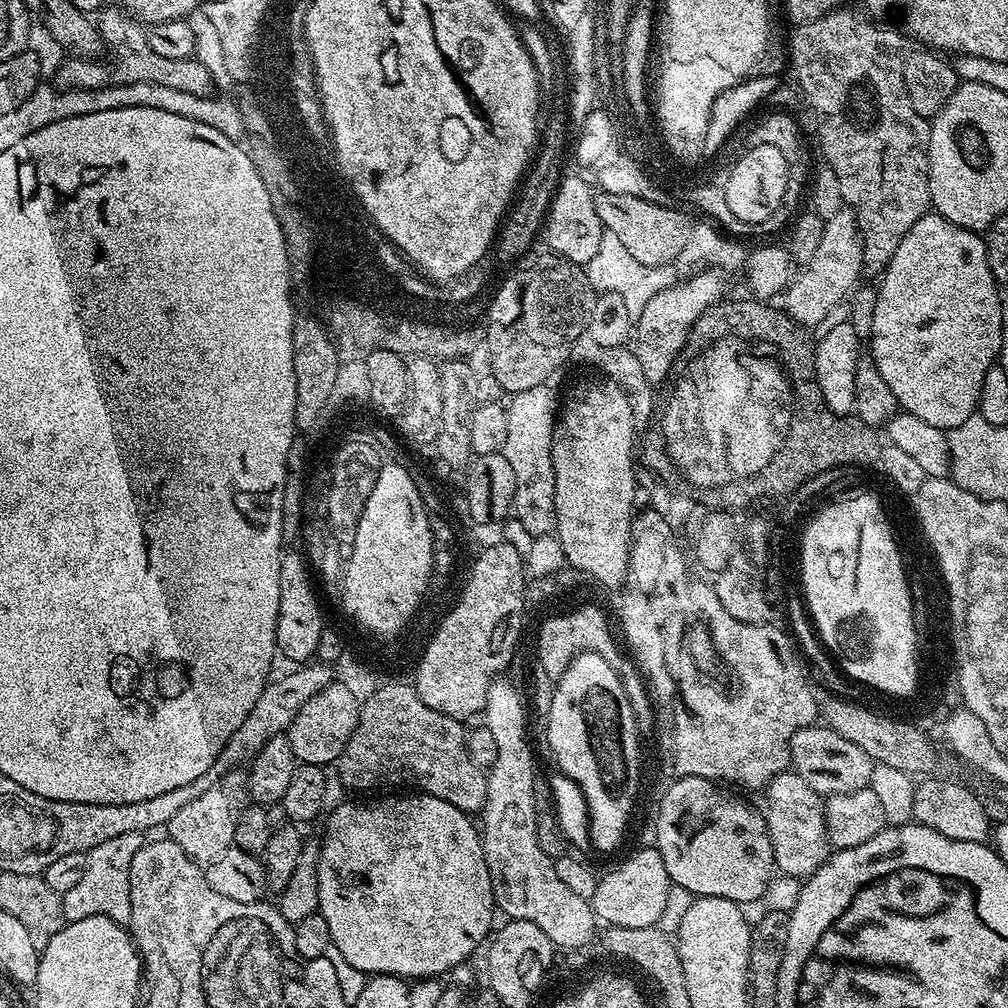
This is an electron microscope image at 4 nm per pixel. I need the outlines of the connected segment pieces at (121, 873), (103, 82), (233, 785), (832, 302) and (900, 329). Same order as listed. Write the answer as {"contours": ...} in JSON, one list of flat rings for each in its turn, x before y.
{"contours":[[[141,832,120,834,101,845,92,847,86,854,86,873,73,889,61,895,63,916,67,923,94,916,109,916,119,924,126,924,130,914,129,870,134,854,146,842]],[[108,6,98,16,100,38,103,47,112,51,112,65,99,64,99,59,96,58,72,58,68,64,68,76,72,79,69,81,73,85,82,88,100,88,111,84,146,82,158,83,159,86,168,86,173,90,182,90,183,93,200,97,213,95,214,83,211,72,202,61,195,58,161,58,158,54,154,54,154,50,150,50,145,25,121,12]],[[243,771,228,772,210,790,205,790,194,802,188,803,166,825,167,839,174,841,191,860,204,866,208,861,218,858,234,844,234,830,238,826,241,808,246,804,246,776]],[[841,210,824,221,822,238,818,238,814,254,801,268,804,269,795,273,794,279,783,293,782,308,793,325,805,324,805,329,811,330,830,310,846,300,857,283,856,275,861,275,860,227,856,225,856,215,851,210]],[[935,214,923,216,902,238,879,280,870,355,882,382,890,386,905,413,943,430,962,426,977,411,986,370,994,367,1002,346,1002,293,996,289,998,281,988,261,983,235,954,226]]]}

